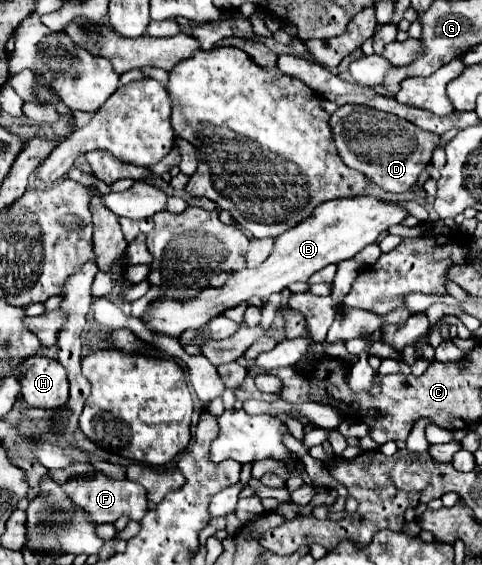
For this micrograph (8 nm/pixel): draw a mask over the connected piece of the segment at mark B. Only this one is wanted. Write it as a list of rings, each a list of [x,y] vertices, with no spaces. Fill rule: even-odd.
[[[371,195],[325,201],[319,207],[315,207],[312,215],[305,219],[305,223],[299,223],[285,231],[283,235],[279,235],[273,243],[269,257],[257,269],[253,271],[243,269],[231,273],[231,277],[221,289],[209,287],[199,295],[183,301],[175,301],[175,299],[157,301],[157,305],[143,315],[143,321],[157,333],[179,337],[185,329],[197,329],[205,325],[211,317],[217,317],[225,309],[241,305],[251,297],[263,299],[273,293],[281,293],[285,287],[289,287],[289,283],[309,281],[313,273],[321,271],[329,263],[341,263],[355,257],[365,245],[375,243],[381,231],[401,223],[405,217],[407,211],[401,209],[397,203],[381,201]],[[149,313],[153,313],[153,317],[149,317]]]

